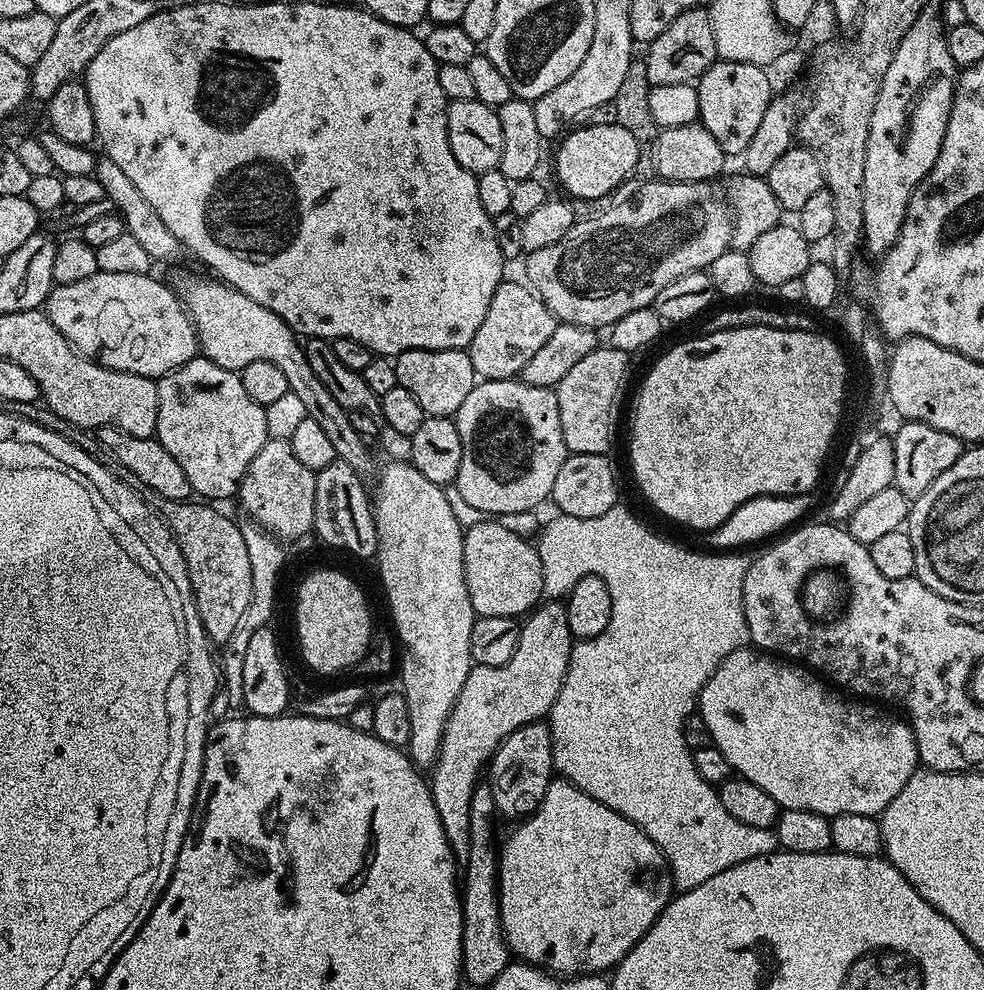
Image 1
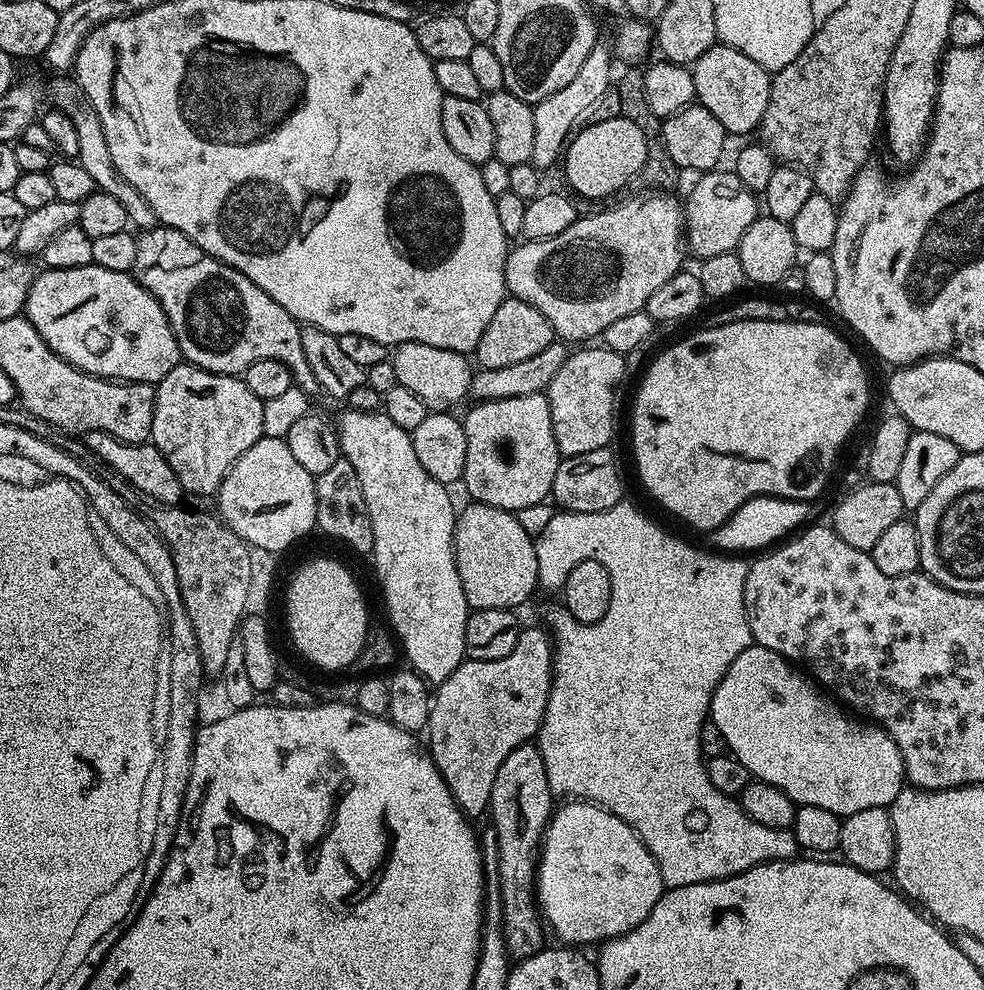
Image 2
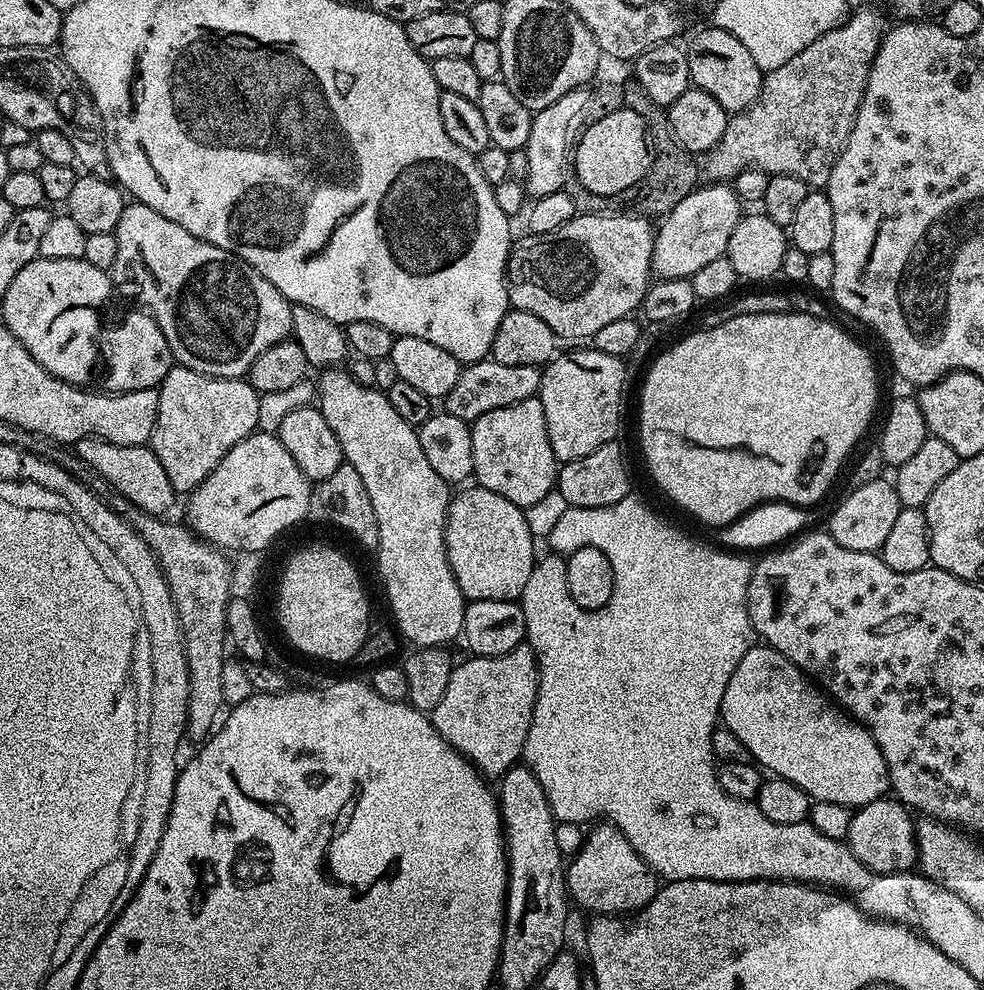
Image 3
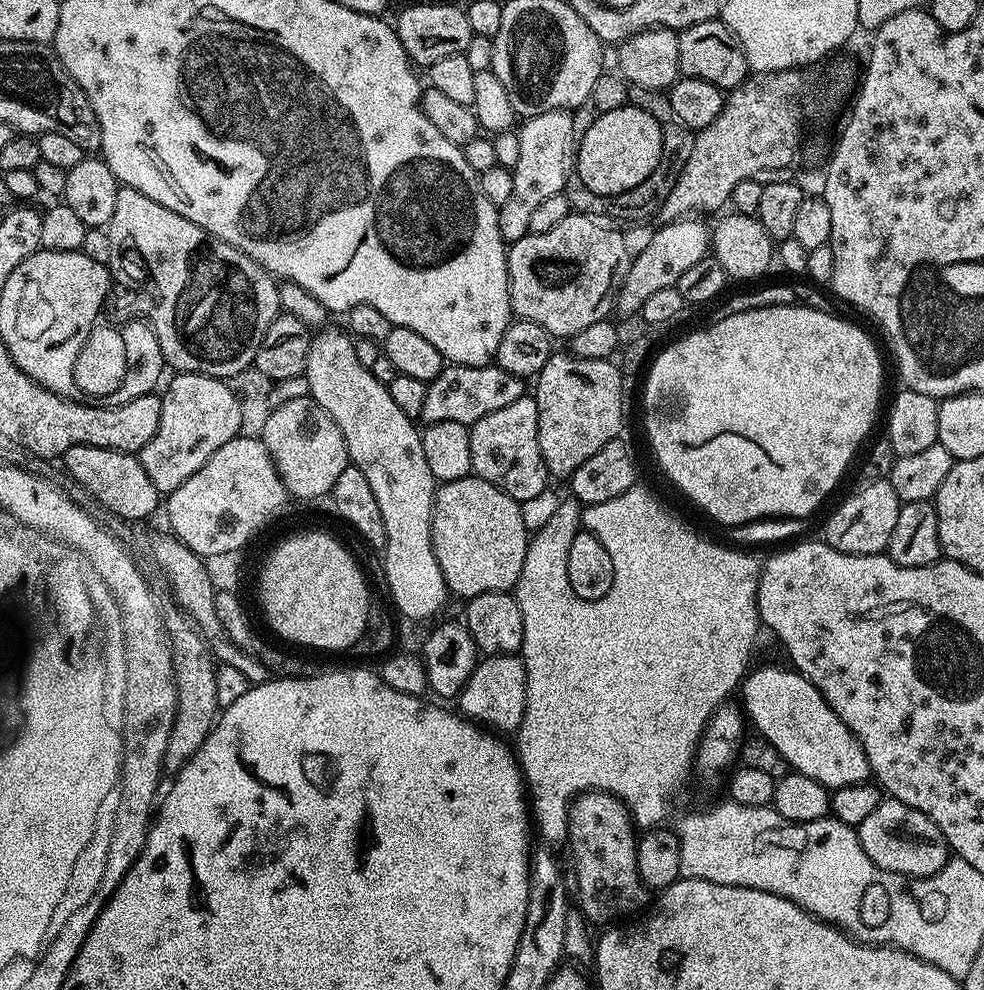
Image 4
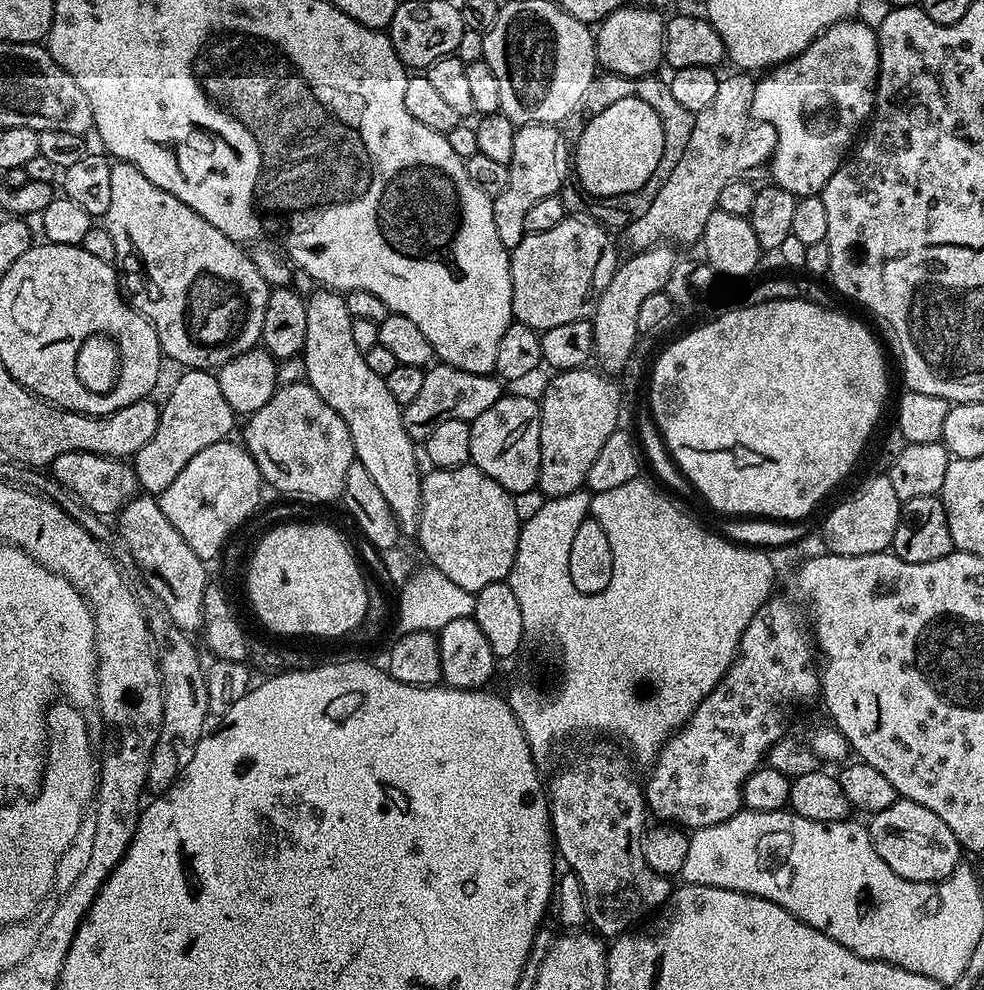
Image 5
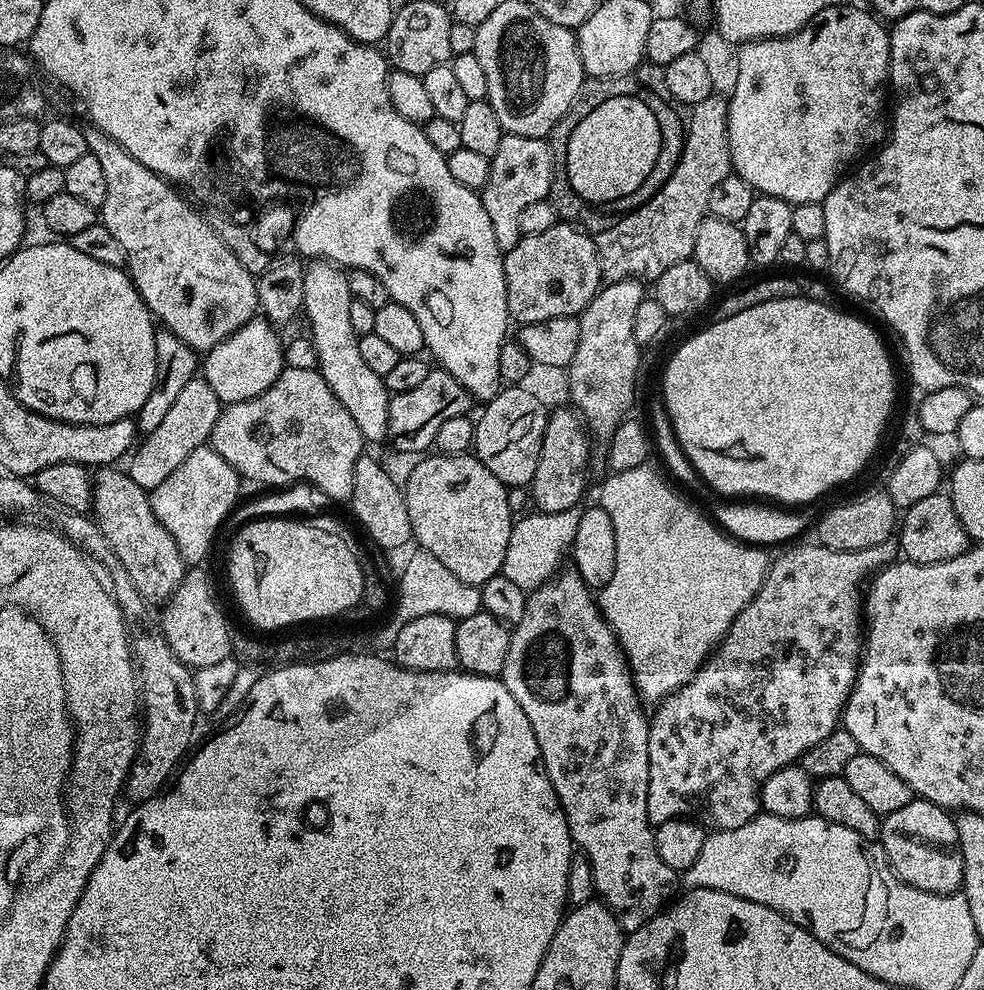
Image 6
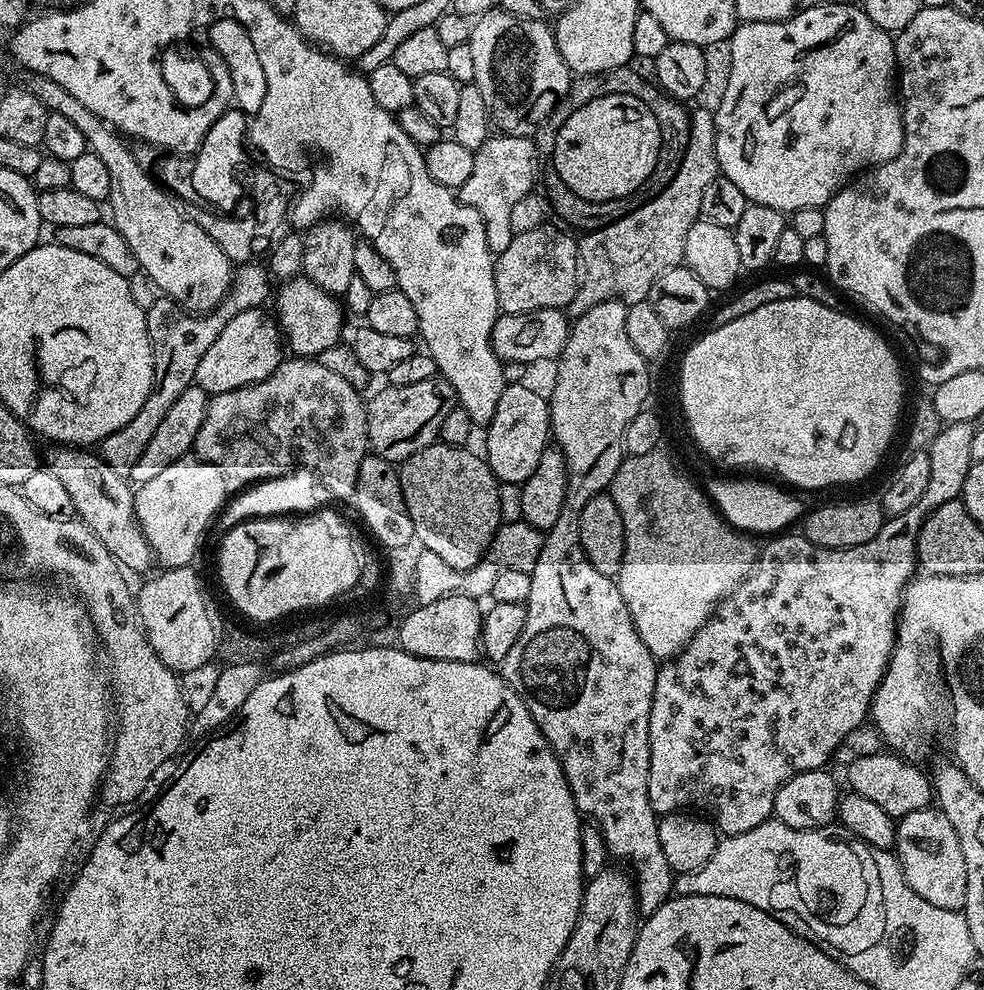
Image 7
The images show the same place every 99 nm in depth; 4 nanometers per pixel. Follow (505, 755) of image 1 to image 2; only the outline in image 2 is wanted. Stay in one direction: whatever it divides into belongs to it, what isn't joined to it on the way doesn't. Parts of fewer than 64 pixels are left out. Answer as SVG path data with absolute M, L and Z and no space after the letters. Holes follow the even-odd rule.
M529 742L518 746L518 750L513 750L506 758L506 762L498 766L498 774L494 777L494 790L490 790L488 807L490 817L492 816L490 828L495 832L498 842L498 874L504 911L504 937L509 957L519 962L538 954L546 944L546 925L540 905L536 903L536 866L540 862L540 843L544 841L544 831L548 828L554 811L554 797L550 790L550 782L546 782L546 766L542 766L542 754L535 743Z

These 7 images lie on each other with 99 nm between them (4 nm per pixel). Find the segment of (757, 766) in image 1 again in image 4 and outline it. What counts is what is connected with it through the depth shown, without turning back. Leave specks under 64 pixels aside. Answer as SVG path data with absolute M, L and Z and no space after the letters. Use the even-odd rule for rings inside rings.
M764 664L761 668L755 668L745 675L738 689L738 697L740 696L741 700L739 703L747 723L751 727L753 724L764 735L765 742L789 764L787 767L793 772L806 774L806 778L814 778L814 782L829 790L865 783L870 776L866 754L858 738L849 730L846 722L842 722L842 718L834 714L823 694L791 666L779 668L776 664Z

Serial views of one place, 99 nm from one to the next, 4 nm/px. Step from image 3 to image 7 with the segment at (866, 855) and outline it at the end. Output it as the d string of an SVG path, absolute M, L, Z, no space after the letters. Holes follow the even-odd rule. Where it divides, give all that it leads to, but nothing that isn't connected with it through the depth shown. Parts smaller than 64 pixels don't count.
M929 806L899 817L896 820L894 852L900 855L898 870L904 875L904 883L914 894L918 894L918 898L942 910L958 912L963 909L966 902L966 858L962 858L962 842L958 842L958 834L954 834L954 826L950 826L950 818L946 818L946 814L942 814L939 808Z

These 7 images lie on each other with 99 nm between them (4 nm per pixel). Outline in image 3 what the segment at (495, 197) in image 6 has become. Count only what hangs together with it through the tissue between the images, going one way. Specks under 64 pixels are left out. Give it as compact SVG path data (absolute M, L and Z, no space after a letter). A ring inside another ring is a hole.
M581 86L562 94L558 102L550 102L550 106L535 113L530 126L530 138L523 148L526 154L526 178L522 182L527 195L535 198L561 191L564 181L570 172L570 140L568 144L568 128L581 123L586 102L590 102L592 88Z

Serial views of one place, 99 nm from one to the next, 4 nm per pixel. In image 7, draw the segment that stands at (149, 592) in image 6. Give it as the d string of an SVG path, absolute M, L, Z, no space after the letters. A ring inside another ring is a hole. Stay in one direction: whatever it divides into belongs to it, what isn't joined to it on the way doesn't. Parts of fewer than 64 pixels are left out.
M56 446L53 452L46 456L46 467L62 482L62 486L70 493L70 502L74 502L76 516L90 531L99 533L100 528L129 528L133 536L124 536L120 544L112 541L108 532L99 533L102 546L110 550L110 554L116 559L121 569L132 572L147 573L150 566L153 567L154 557L152 548L146 542L146 538L139 534L140 527L136 521L134 510L134 488L120 473L106 463L99 454L92 450L77 450L72 446Z

